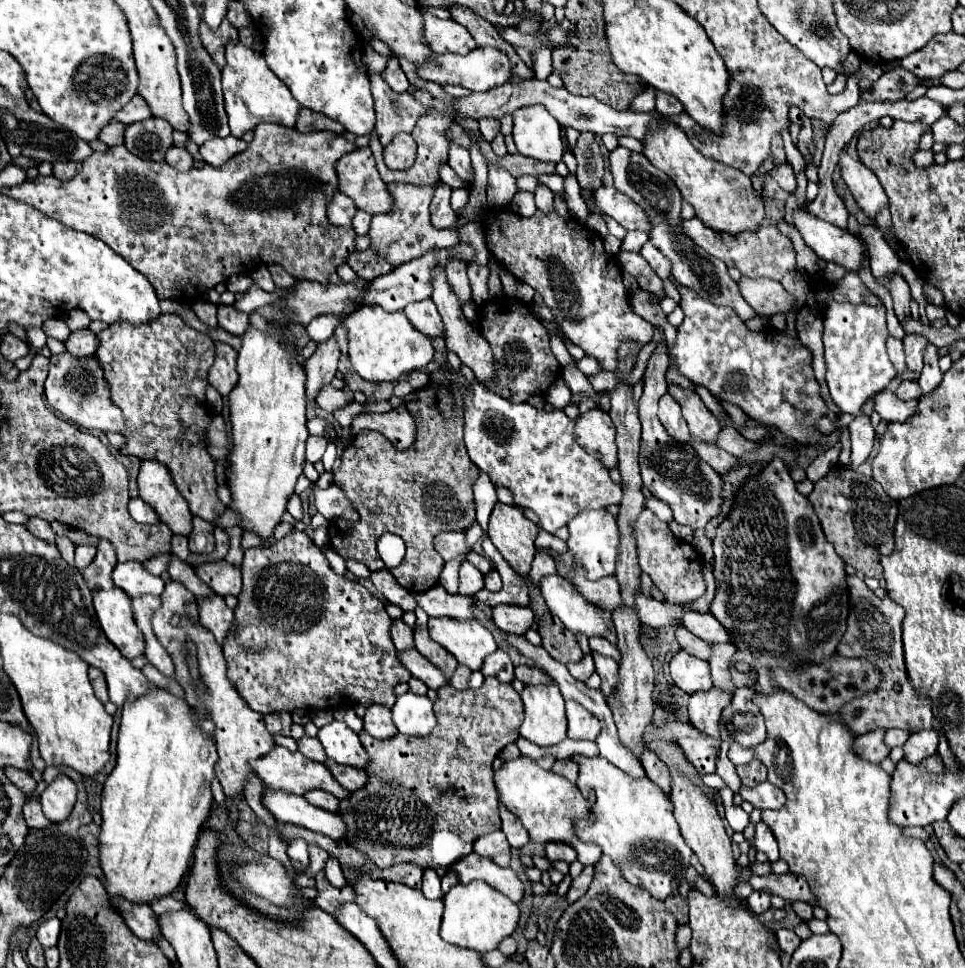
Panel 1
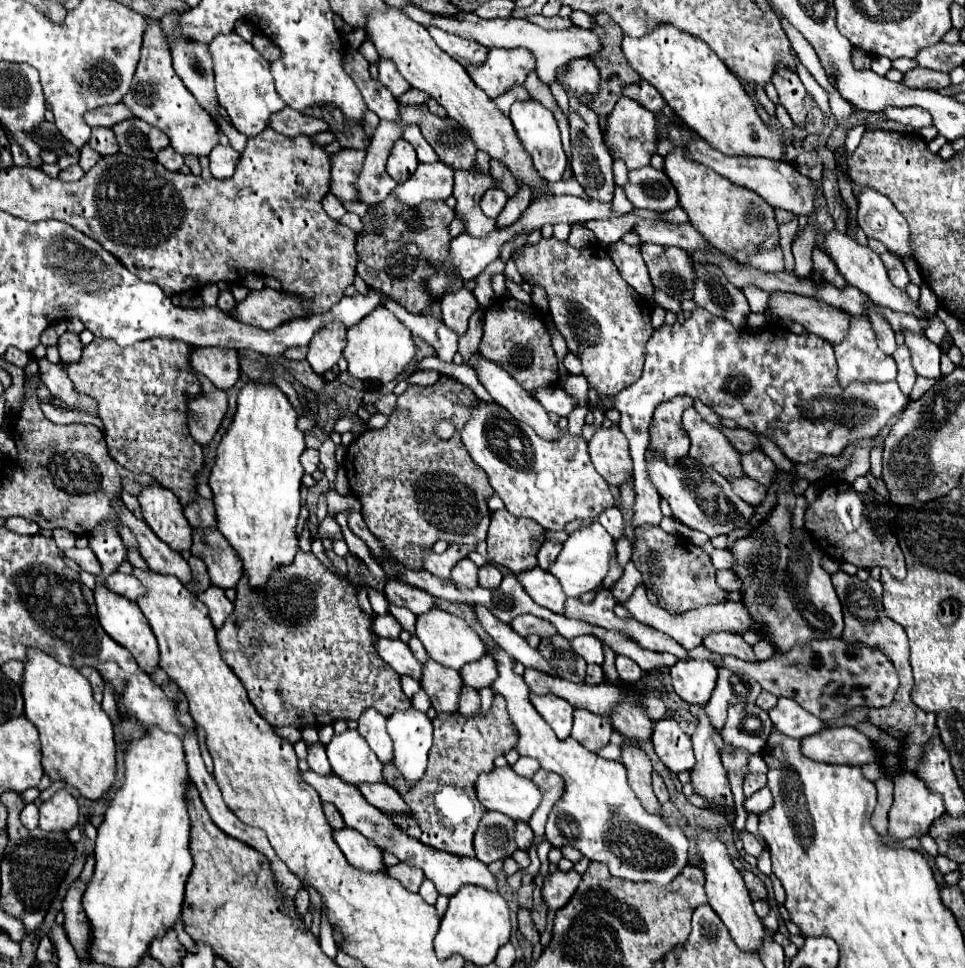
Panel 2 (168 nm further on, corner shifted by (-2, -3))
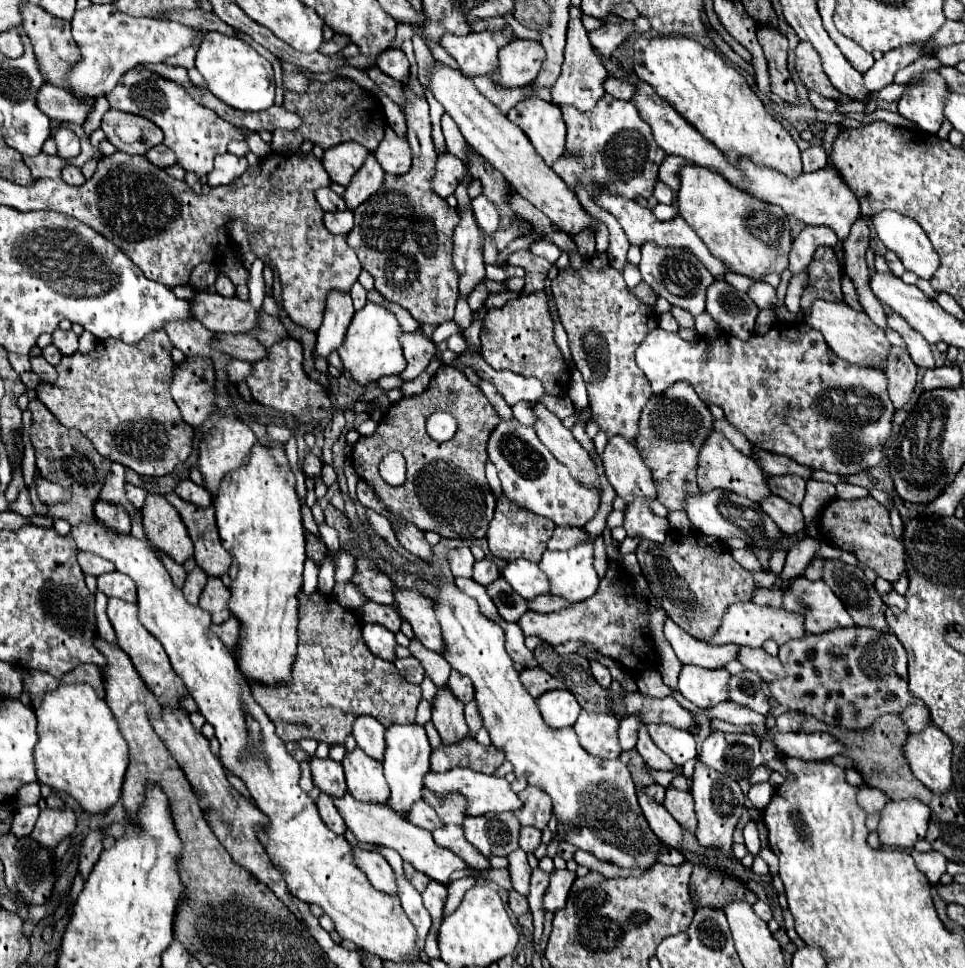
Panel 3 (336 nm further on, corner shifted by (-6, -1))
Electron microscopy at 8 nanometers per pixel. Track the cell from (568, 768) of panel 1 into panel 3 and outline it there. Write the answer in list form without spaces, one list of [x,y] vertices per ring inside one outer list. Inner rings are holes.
[[[529,785],[525,791],[521,791],[519,797],[525,803],[523,809],[519,809],[515,813],[519,823],[521,825],[533,825],[537,829],[545,829],[549,819],[551,819],[551,813],[553,813],[551,797],[543,789],[533,787],[533,785]]]

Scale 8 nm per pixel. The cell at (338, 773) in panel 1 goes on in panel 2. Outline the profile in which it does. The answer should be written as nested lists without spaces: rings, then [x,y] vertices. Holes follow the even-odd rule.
[[[379,783],[379,785],[359,785],[359,791],[363,793],[363,797],[377,809],[381,809],[383,813],[399,813],[399,815],[411,815],[407,809],[407,803],[403,801],[403,797],[387,783]]]

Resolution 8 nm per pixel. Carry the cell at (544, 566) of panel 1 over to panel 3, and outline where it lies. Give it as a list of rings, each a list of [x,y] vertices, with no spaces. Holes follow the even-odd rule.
[[[555,527],[553,537],[547,543],[549,551],[567,551],[571,545],[581,543],[583,539],[587,539],[589,535],[583,529],[575,529],[575,527]]]

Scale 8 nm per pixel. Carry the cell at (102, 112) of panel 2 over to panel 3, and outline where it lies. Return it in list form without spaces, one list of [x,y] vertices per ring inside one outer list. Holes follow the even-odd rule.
[[[43,85],[39,89],[39,109],[45,111],[49,119],[57,119],[61,123],[71,123],[79,127],[93,113],[91,105],[81,99],[75,99],[69,91],[55,85]]]

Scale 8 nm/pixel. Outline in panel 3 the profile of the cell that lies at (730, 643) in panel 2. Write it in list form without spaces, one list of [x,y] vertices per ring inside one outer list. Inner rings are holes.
[[[739,647],[737,659],[751,671],[759,673],[763,681],[779,679],[783,677],[783,665],[779,663],[777,657],[765,653],[761,647]]]

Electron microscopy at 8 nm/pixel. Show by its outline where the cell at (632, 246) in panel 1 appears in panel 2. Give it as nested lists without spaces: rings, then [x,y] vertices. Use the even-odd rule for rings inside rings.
[[[617,241],[613,245],[607,247],[611,259],[615,261],[621,277],[645,299],[653,299],[653,293],[655,293],[655,287],[651,285],[651,279],[649,279],[649,273],[647,273],[647,267],[643,263],[643,257],[639,253],[639,247],[631,247],[623,241]]]

